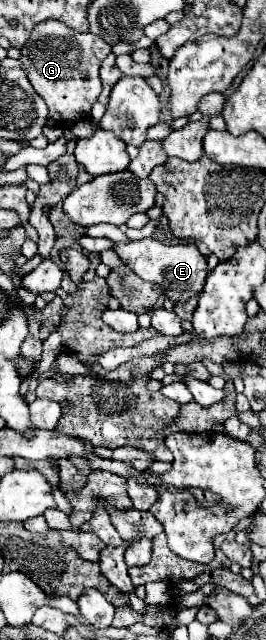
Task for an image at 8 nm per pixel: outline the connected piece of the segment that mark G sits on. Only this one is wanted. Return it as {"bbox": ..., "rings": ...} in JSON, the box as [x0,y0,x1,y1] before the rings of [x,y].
{"bbox":[19,20,111,122],"rings":[[[47,20],[33,28],[27,44],[21,48],[19,60],[31,86],[45,100],[49,116],[57,122],[75,122],[91,116],[91,106],[101,92],[99,66],[109,52],[111,46],[99,36],[93,36],[91,32],[71,32],[67,24]]]}

